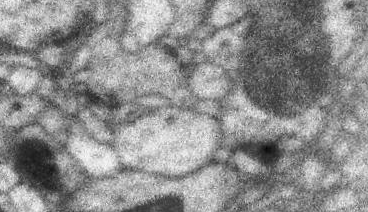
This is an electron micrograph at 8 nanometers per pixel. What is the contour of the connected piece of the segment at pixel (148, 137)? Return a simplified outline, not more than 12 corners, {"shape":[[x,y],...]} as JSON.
{"shape":[[162,107],[111,127],[122,168],[184,177],[214,159],[222,131]]}

